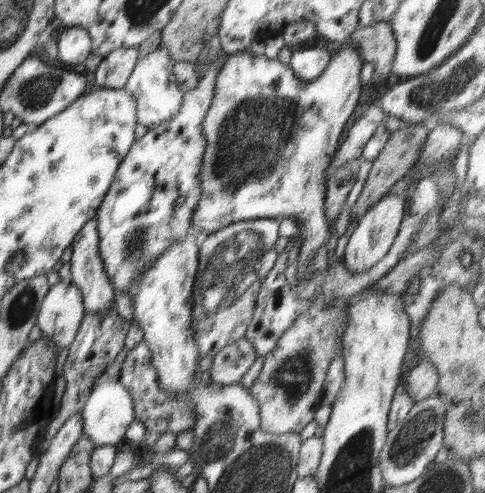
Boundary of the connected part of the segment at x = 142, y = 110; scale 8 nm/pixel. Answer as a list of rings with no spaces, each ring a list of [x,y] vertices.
[[[159,45],[148,55],[137,59],[137,65],[128,77],[123,89],[130,91],[136,99],[138,123],[148,128],[156,127],[162,122],[172,119],[176,112],[180,111],[185,92],[178,88],[172,71],[173,66],[165,46]]]

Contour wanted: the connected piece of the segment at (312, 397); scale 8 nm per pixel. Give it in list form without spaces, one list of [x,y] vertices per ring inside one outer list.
[[[346,300],[337,301],[327,309],[307,308],[288,330],[284,331],[278,339],[276,346],[265,354],[263,367],[248,392],[259,404],[259,420],[261,429],[267,433],[300,433],[300,431],[313,419],[314,411],[320,406],[323,396],[325,376],[332,359],[337,352],[343,350],[343,334],[345,331],[345,319],[347,318]]]

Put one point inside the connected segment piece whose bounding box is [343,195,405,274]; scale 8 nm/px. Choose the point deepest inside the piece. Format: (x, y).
(373, 237)

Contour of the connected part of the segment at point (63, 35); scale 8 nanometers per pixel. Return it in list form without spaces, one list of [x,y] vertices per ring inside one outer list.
[[[64,27],[57,40],[57,56],[64,64],[82,64],[92,50],[87,30],[80,27]]]

